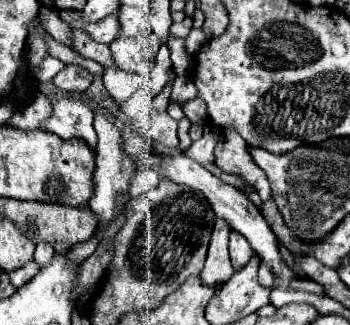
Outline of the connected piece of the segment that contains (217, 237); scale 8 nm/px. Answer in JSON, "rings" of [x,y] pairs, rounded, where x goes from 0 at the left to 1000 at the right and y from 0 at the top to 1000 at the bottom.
{"rings":[[[620,671],[609,720],[603,720],[603,751],[591,775],[591,806],[574,837],[574,862],[586,874],[620,874],[620,868],[649,868],[660,843],[671,837],[660,825],[660,806],[649,794],[649,732],[660,720],[660,695],[637,683],[637,671]]]}

